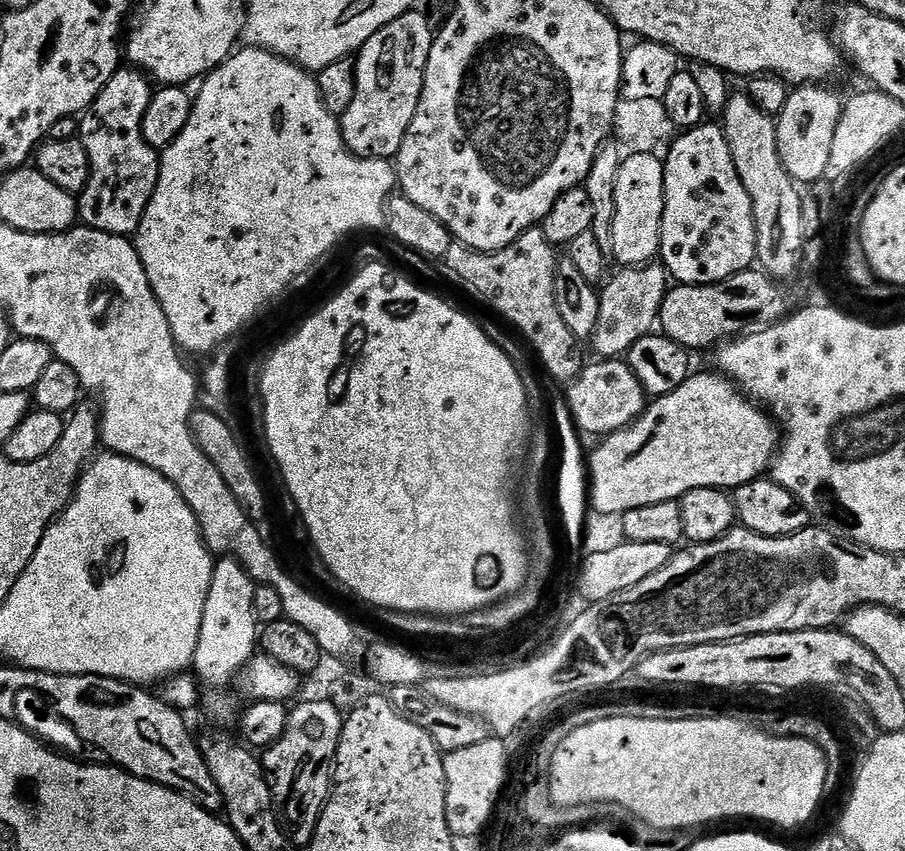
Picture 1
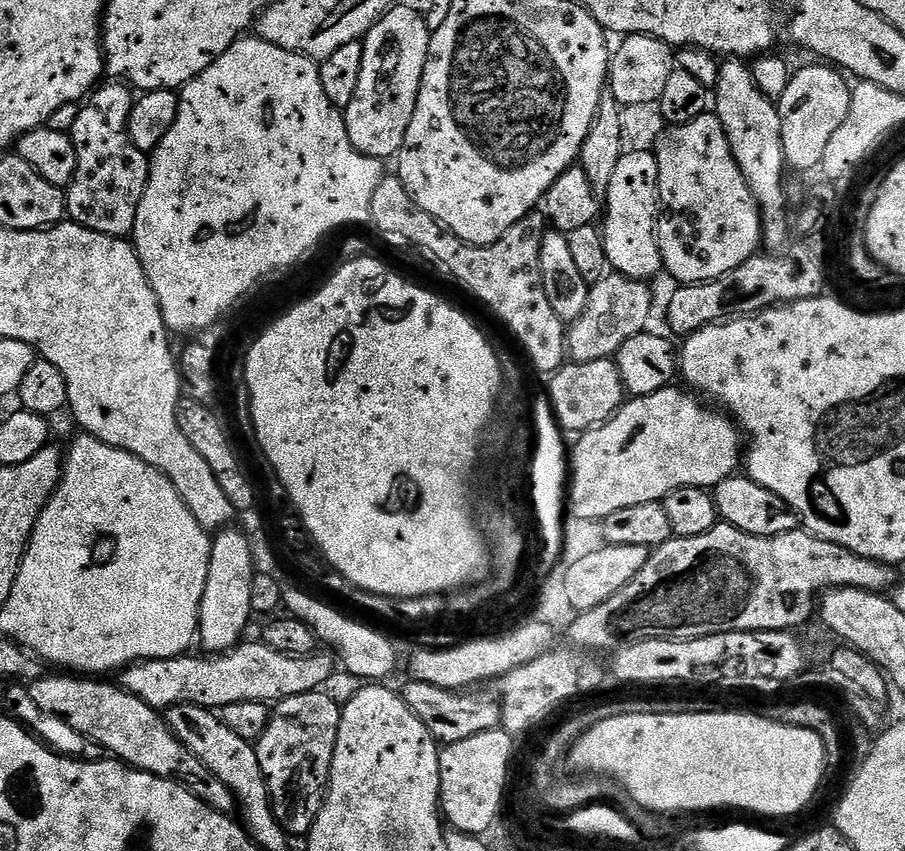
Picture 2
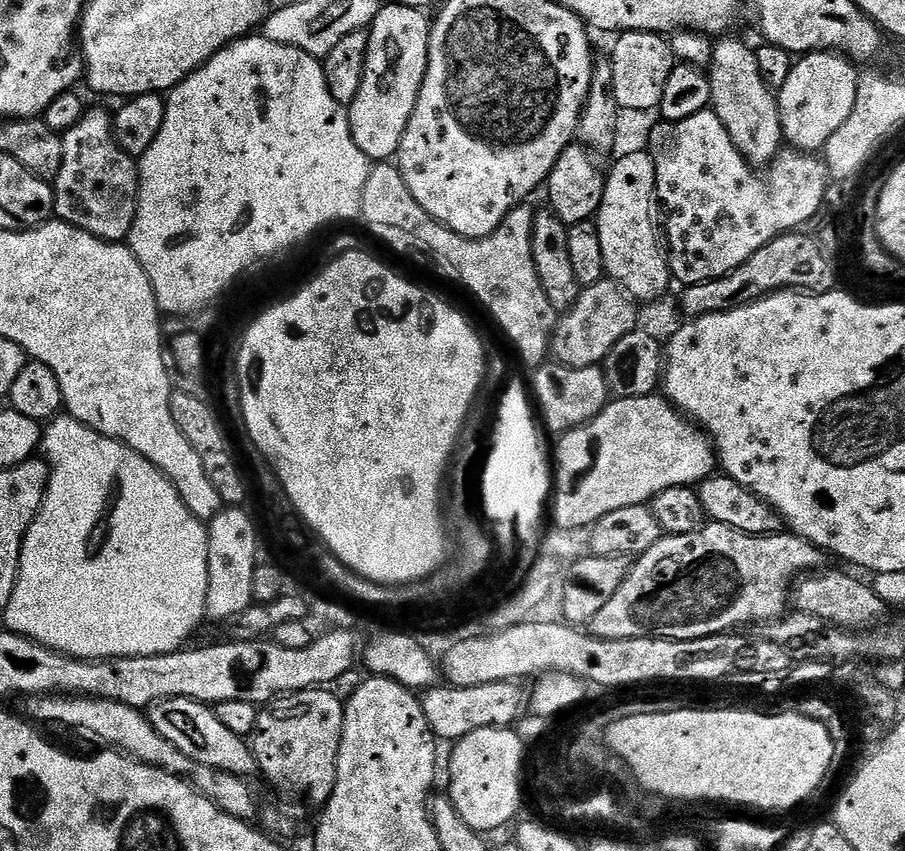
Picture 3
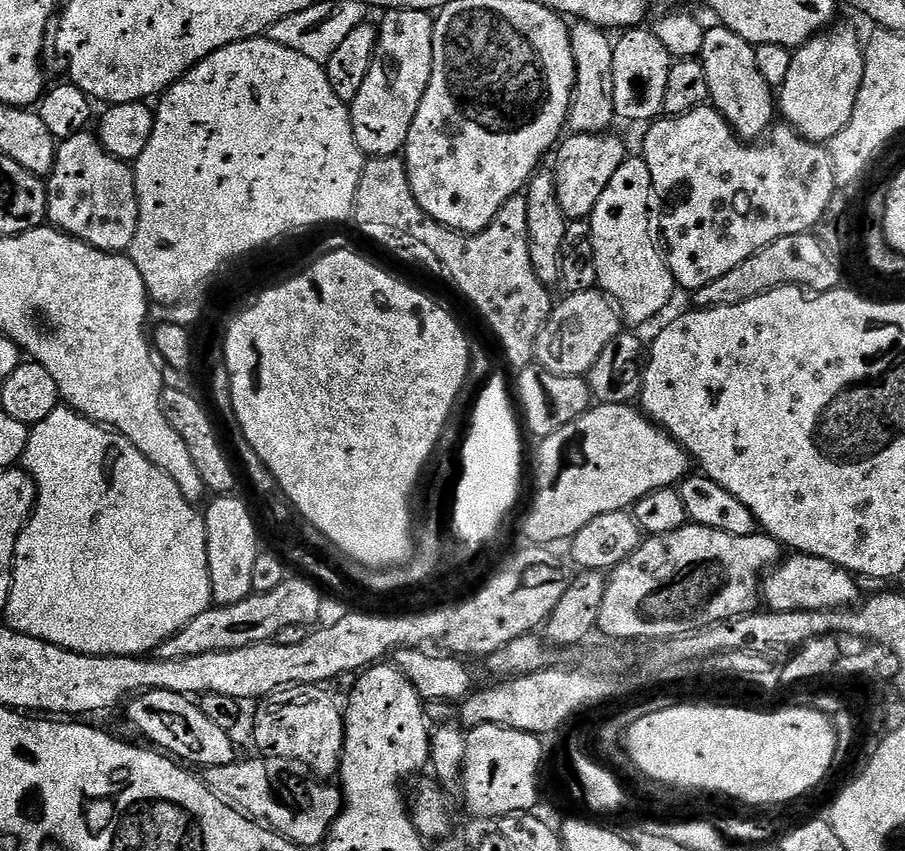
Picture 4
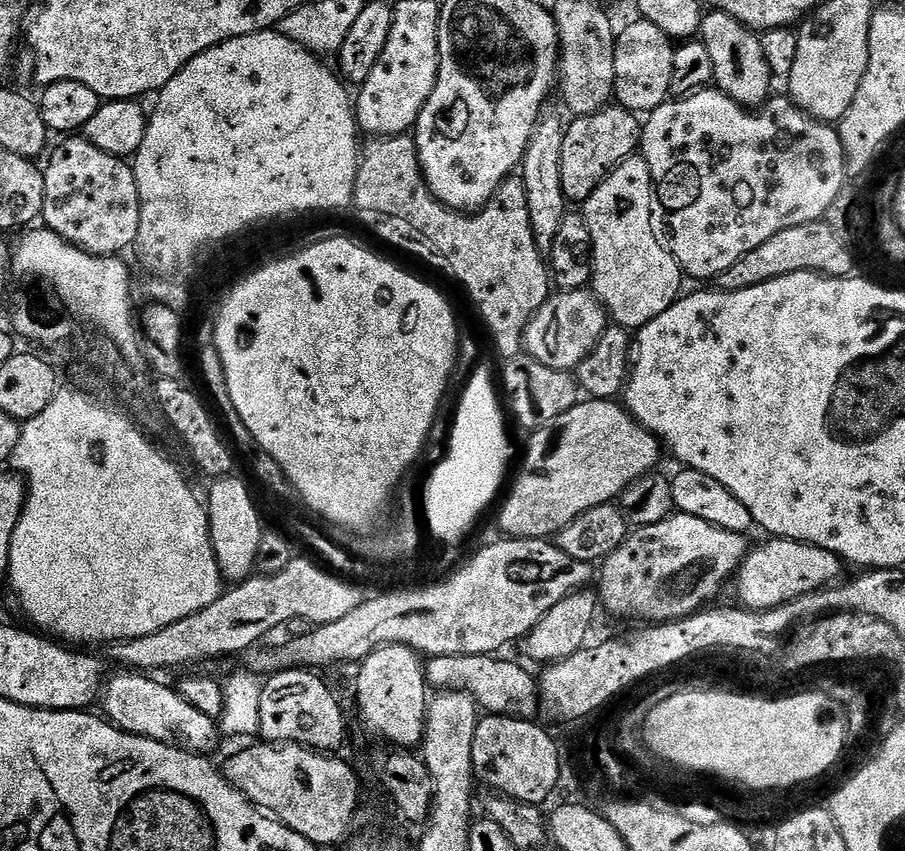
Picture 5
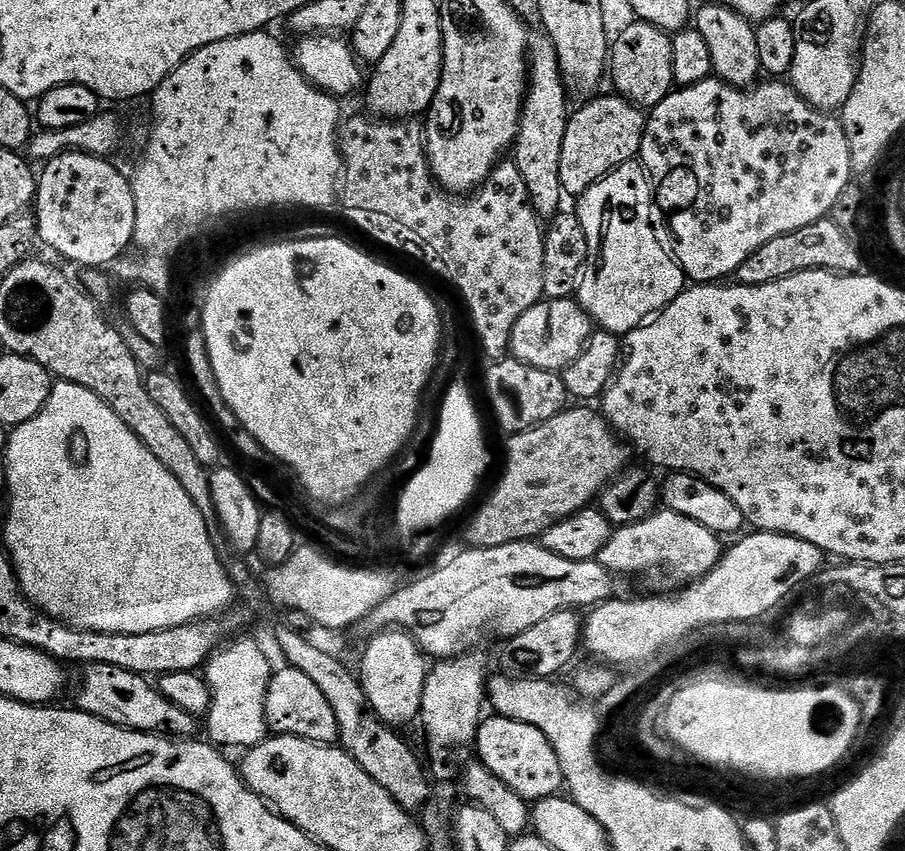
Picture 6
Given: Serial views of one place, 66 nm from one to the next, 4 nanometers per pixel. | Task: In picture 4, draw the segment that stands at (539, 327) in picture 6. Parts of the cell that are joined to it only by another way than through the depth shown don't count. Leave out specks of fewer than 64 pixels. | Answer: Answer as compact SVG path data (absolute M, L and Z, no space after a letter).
M599 287L581 292L568 292L565 300L555 305L536 340L536 360L547 371L563 376L587 377L598 357L625 327L620 305Z

